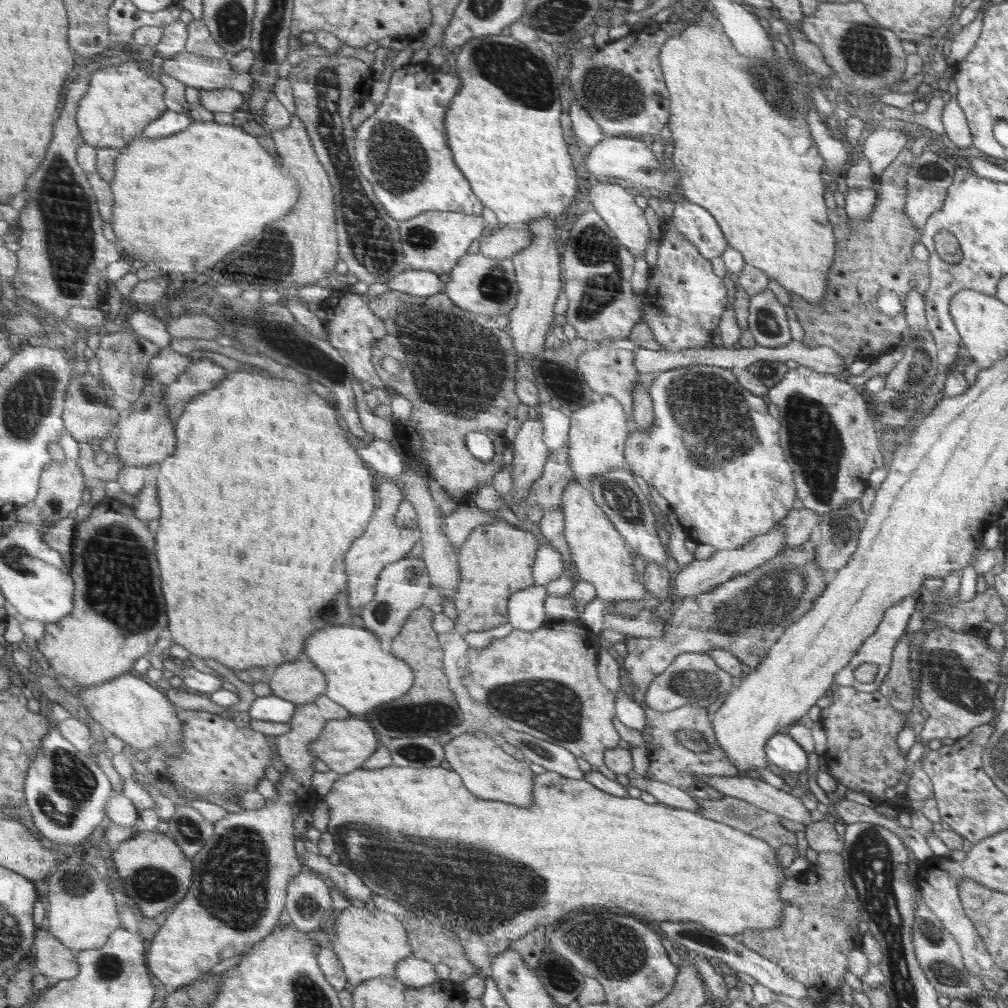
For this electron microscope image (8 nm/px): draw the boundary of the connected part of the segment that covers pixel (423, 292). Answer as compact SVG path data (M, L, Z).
M410 268L397 274L392 281L387 282L387 285L393 291L407 292L412 296L421 297L444 292L445 286L435 272Z

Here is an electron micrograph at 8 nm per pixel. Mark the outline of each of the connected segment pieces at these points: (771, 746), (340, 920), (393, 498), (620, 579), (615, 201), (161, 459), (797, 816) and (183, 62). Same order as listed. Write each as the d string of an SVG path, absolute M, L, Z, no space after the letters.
M776 733L765 746L768 762L791 775L797 775L808 766L806 751L791 735Z
M351 902L330 923L334 934L331 950L340 959L348 981L354 986L384 975L394 976L398 963L413 955L409 933L399 917L376 907L368 910L362 903Z
M377 475L379 478L378 498L381 504L378 505L377 512L370 519L369 526L365 533L353 542L350 554L346 554L346 570L348 573L349 603L351 608L360 611L365 605L373 600L376 594L376 584L380 574L384 572L385 566L392 565L393 562L400 561L406 557L420 540L419 528L400 528L395 524L394 513L404 502L403 489L397 480L384 475Z
M572 480L564 487L559 507L564 515L564 538L578 576L593 584L595 593L601 599L613 602L642 602L646 590L632 566L632 558L624 537L595 503L593 494Z
M592 184L588 190L590 208L601 215L609 229L635 257L644 256L650 240L650 230L642 210L634 204L634 198L618 184Z
M151 380L144 395L130 408L120 412L115 450L120 453L126 467L161 465L177 451L177 422L170 418L170 406L166 404L167 389L166 384Z
M756 775L703 776L701 782L719 790L724 796L742 799L782 818L806 825L814 822L810 811L805 808L800 799L766 783Z
M186 50L165 58L161 71L199 90L233 88L246 94L253 89L249 73L235 72L229 57L210 59Z

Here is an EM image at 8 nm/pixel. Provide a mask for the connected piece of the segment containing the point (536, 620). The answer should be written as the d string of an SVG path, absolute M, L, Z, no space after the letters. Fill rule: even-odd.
M534 585L518 590L508 599L508 621L514 629L533 631L547 623L544 609L546 587Z

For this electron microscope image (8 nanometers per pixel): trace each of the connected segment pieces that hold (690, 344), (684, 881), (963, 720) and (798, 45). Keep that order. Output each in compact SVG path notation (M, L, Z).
M667 219L663 220L663 227L657 262L649 269L648 287L643 295L646 304L642 322L648 324L663 351L705 348L713 340L714 330L721 322L728 304L728 290L720 277L712 272L710 259L704 258L685 234L679 233Z
M394 765L378 770L360 768L350 774L340 776L328 794L322 796L322 803L328 806L328 814L330 814L327 831L334 838L334 846L336 846L334 851L340 855L342 865L350 868L372 892L385 896L388 900L394 900L416 914L429 917L439 923L441 928L456 933L460 938L464 957L468 957L468 961L477 966L480 973L486 973L486 977L488 977L489 966L494 957L508 951L512 942L518 941L526 933L539 926L553 926L554 920L558 920L560 916L568 915L570 910L576 911L576 908L580 906L588 907L588 904L592 910L595 910L598 904L598 906L612 906L616 910L620 908L621 912L630 914L634 912L634 916L644 916L647 922L692 920L692 922L699 922L712 932L734 936L746 929L773 929L784 920L784 899L781 899L780 894L782 885L788 880L788 868L784 869L778 864L774 848L770 847L766 840L757 836L746 834L737 828L727 826L726 823L706 819L705 816L698 815L694 811L673 808L663 803L646 804L641 798L629 796L618 798L600 790L583 778L580 780L568 778L554 771L538 774L535 778L534 806L520 808L520 806L510 806L506 802L490 802L490 800L476 798L464 788L460 776L452 770L440 766L423 768L424 770L414 770L414 768Z
M936 627L927 632L917 644L916 665L918 700L926 716L924 727L920 730L922 740L962 738L994 716L994 696L1000 684L1000 652L992 652L982 638L974 636L974 632L954 632L948 627Z
M787 24L785 29L788 29L790 35L794 54L796 55L796 61L800 63L803 68L814 73L819 73L824 78L828 79L834 76L833 70L825 62L822 51L808 39L804 37L804 34L799 29L799 26Z

